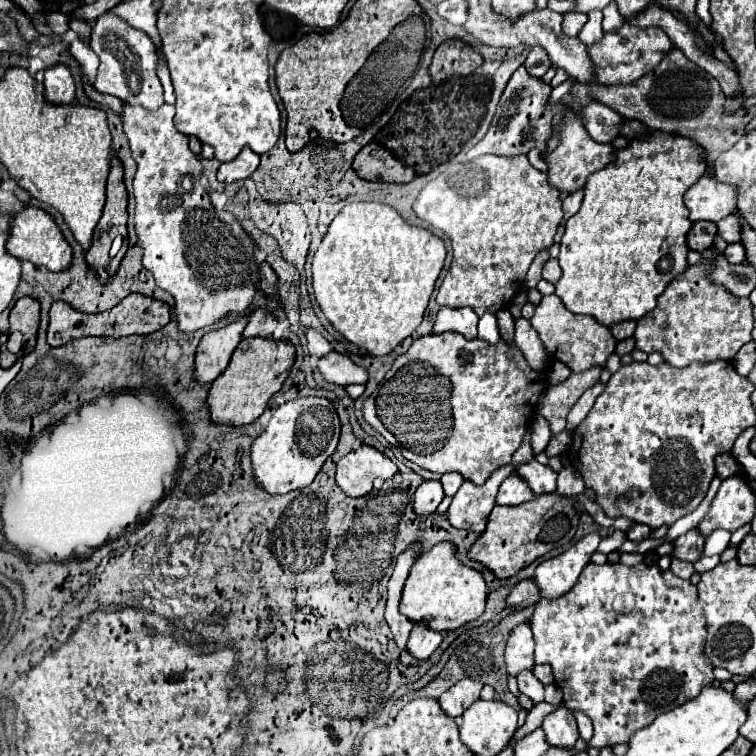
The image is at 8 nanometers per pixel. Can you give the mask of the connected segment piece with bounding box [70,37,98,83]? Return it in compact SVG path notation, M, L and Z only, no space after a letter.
M76 37L76 39L70 43L70 51L72 51L72 55L78 59L78 63L82 63L82 69L84 69L88 81L94 83L94 79L96 79L96 61L98 61L96 53L92 53L92 49L90 49L90 47L86 45L86 41L82 41L80 37Z

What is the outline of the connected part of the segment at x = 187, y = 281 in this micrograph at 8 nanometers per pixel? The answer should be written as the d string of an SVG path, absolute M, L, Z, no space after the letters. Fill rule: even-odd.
M124 103L124 133L130 141L132 157L138 163L134 177L134 225L142 247L142 265L154 275L156 287L174 297L178 329L184 333L212 327L228 313L242 313L260 291L260 261L250 233L226 211L216 211L200 181L200 159L188 149L188 137L174 127L174 107L162 105L158 111L130 107Z

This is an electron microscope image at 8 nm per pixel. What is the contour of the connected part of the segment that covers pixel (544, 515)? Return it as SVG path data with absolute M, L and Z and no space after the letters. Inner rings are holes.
M558 493L540 495L516 507L494 507L484 533L480 533L476 543L468 549L468 559L488 567L496 579L508 579L528 567L534 559L566 545L576 533L576 523L578 511L574 509L574 499Z

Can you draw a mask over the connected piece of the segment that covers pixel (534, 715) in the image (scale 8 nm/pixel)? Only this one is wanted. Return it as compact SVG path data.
M538 703L538 705L534 705L534 707L528 711L526 723L516 731L516 735L514 735L514 737L524 737L524 735L528 735L530 731L538 729L538 727L542 725L544 717L546 717L546 715L550 715L554 709L556 709L556 707L554 707L554 705L550 705L550 703Z

